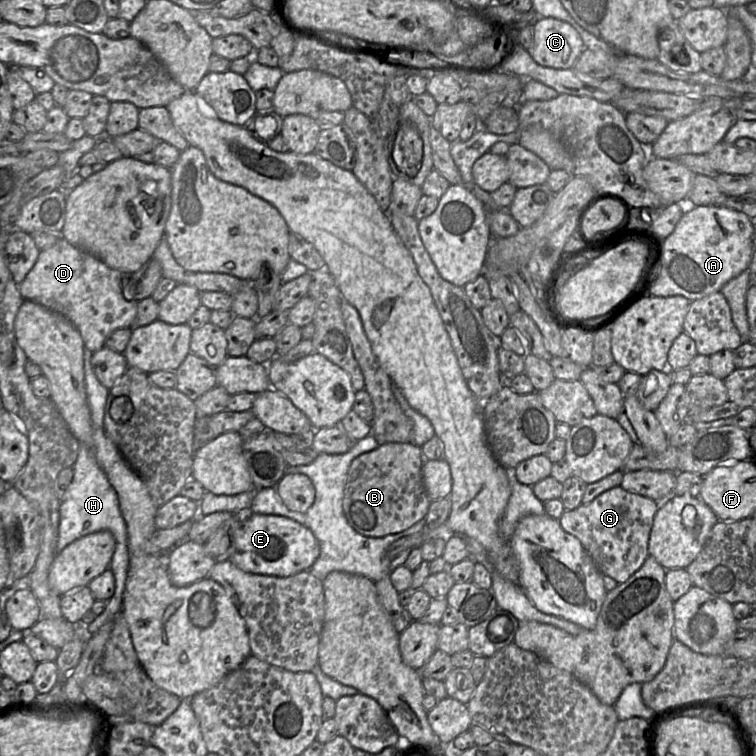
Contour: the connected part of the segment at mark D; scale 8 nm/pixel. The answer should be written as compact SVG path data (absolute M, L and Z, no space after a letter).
M60 235L52 247L39 252L36 263L18 289L24 300L37 302L69 319L79 331L85 348L96 352L104 347L110 333L133 327L139 301L126 300L123 296L123 288L132 274L109 268Z

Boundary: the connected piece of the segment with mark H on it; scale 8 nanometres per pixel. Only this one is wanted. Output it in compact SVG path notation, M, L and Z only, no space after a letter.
M80 445L77 460L73 465L73 474L72 482L60 500L56 552L62 551L79 538L101 530L109 530L116 541L115 551L108 568L115 578L115 591L107 601L104 612L87 626L88 632L93 635L106 623L114 622L118 614L122 612L123 594L129 568L128 532L120 510L118 495L109 483L105 472L98 465L92 448Z

